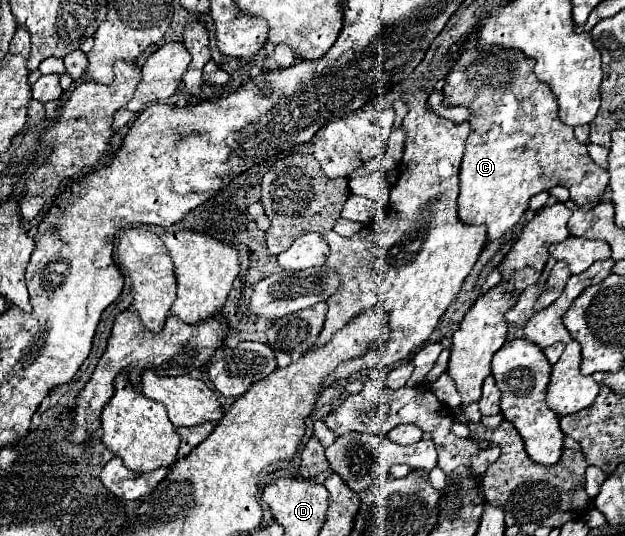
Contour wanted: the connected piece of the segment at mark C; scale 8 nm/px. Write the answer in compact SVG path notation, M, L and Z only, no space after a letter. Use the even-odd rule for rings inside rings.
M489 46L483 50L469 48L461 54L445 78L445 104L465 106L473 112L469 118L471 132L465 140L465 154L459 172L457 214L465 224L485 226L487 244L503 238L503 234L519 222L529 206L531 196L547 192L559 184L571 192L571 200L581 208L595 204L609 182L607 170L589 158L587 146L577 142L573 128L565 126L557 118L557 98L553 98L553 92L549 86L545 86L545 82L537 82L533 66L535 62L521 52L505 50L499 46Z

